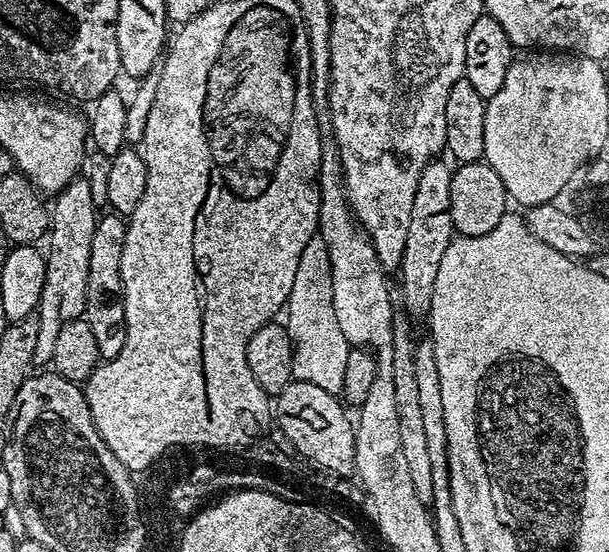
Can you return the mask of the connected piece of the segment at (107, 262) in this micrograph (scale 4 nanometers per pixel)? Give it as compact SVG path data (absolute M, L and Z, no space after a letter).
M105 213L95 225L95 238L91 241L91 262L87 268L87 301L83 318L91 325L91 333L99 344L102 360L119 357L127 337L125 302L123 301L123 241L126 220L116 213Z

